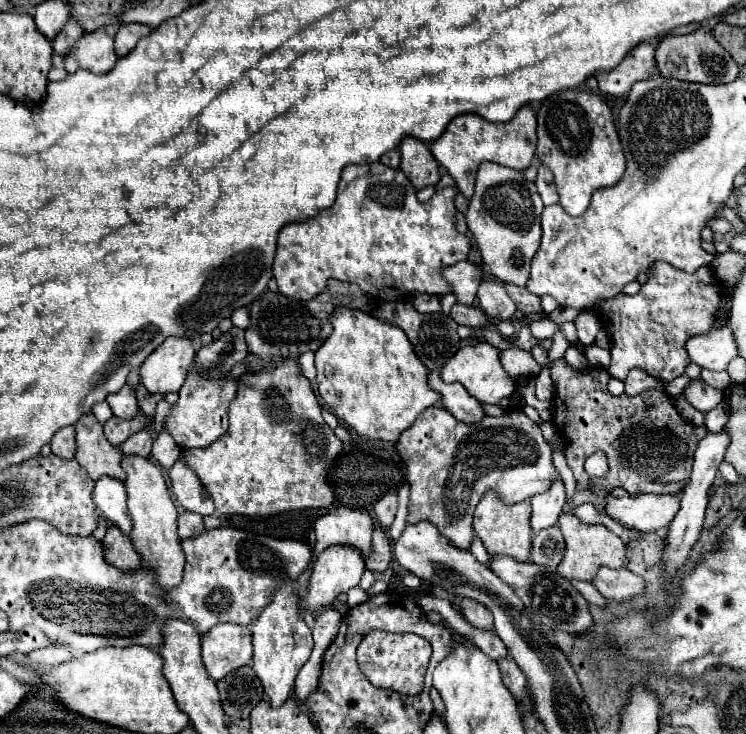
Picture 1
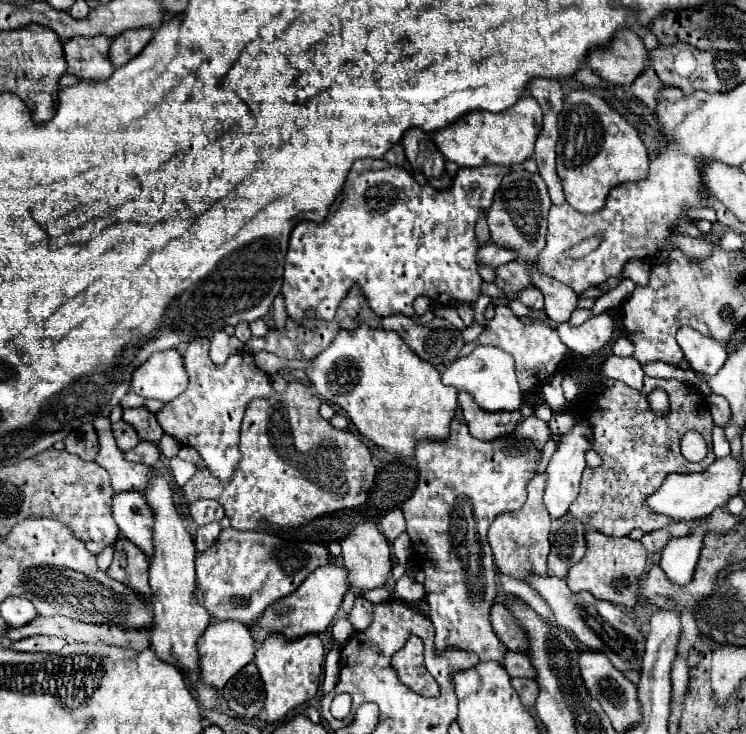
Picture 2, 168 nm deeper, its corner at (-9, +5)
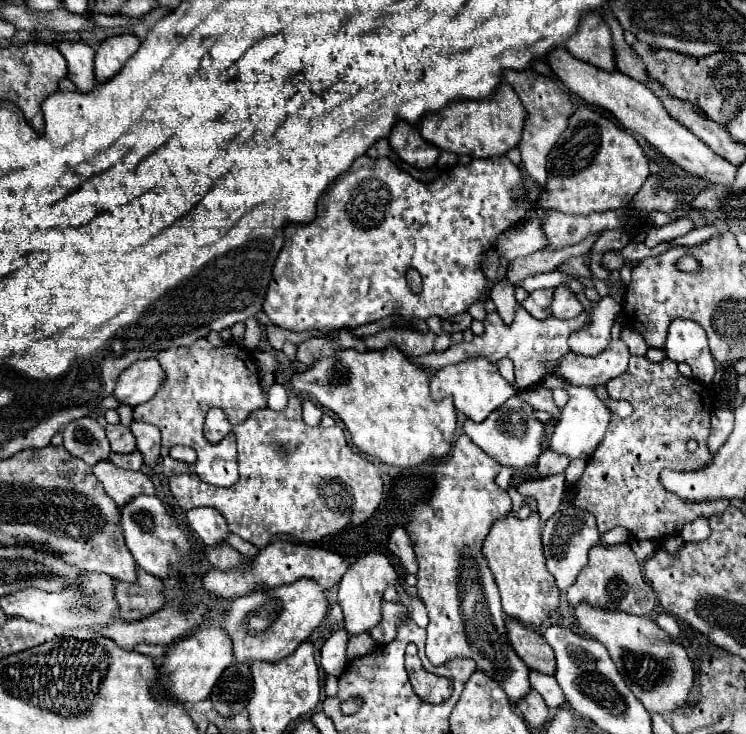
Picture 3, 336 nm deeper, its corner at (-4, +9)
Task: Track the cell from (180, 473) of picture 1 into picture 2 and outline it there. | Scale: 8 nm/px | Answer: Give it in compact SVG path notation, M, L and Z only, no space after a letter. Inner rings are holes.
M197 500L197 502L189 502L189 512L193 516L193 520L197 522L197 526L205 526L213 520L221 520L225 514L223 514L223 508L219 502L215 500Z

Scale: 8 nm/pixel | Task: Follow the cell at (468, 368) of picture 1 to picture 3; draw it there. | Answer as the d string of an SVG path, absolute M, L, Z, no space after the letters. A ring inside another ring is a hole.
M468 358L468 360L462 360L452 366L444 366L438 372L434 372L430 378L430 394L438 402L446 396L452 396L454 408L460 414L464 414L466 418L470 418L474 422L482 422L488 418L488 414L492 410L500 408L516 392L514 392L512 384L500 376L496 364L488 362L486 358Z

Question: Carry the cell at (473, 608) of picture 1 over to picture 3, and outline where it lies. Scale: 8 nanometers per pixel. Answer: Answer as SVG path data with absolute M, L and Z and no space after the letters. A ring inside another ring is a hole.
M508 618L508 638L516 654L524 660L524 664L530 670L542 672L542 674L554 674L556 672L556 660L554 650L548 646L544 636L536 630L526 628L518 620Z

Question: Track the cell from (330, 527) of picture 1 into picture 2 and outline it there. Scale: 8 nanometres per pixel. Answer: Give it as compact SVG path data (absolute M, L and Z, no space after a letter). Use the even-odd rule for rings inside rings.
M361 522L357 524L347 538L341 540L341 548L343 548L343 562L349 568L349 584L351 590L355 590L355 594L359 590L371 590L371 588L379 588L387 582L387 576L391 572L391 550L389 550L389 542L387 538L379 532L375 522Z

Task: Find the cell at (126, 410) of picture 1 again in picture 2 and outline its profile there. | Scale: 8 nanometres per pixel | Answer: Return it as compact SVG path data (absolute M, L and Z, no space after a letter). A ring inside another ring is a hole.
M139 406L139 408L125 408L123 410L123 420L129 422L141 440L149 440L149 442L159 442L163 430L155 418L153 412L149 412L145 406Z

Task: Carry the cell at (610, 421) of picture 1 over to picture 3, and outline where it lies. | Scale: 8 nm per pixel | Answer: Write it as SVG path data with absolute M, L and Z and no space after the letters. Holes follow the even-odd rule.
M644 356L630 358L626 374L616 376L606 386L610 396L616 394L616 400L632 402L634 412L628 422L620 422L620 416L612 416L604 440L598 444L576 484L574 506L596 516L600 534L622 526L640 540L672 536L678 534L684 524L700 516L710 518L722 514L730 504L726 498L690 503L660 486L660 470L692 472L704 468L708 458L712 458L706 448L714 403L713 396L708 394L710 390L692 378L684 378L676 362L668 358L650 362ZM688 440L696 440L700 448L688 452Z

